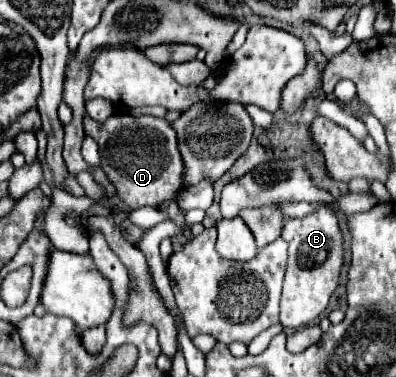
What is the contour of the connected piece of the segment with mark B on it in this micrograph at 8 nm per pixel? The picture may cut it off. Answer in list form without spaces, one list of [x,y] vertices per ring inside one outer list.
[[[320,205],[316,211],[300,219],[286,219],[282,239],[290,245],[290,257],[280,303],[280,323],[284,329],[296,331],[310,325],[326,311],[328,301],[340,281],[340,271],[344,265],[344,239],[338,219],[328,205]]]

